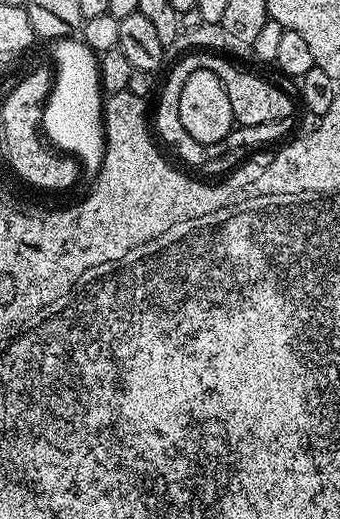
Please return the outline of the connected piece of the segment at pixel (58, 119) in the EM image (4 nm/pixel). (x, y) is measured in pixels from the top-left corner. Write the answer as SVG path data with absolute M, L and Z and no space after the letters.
M79 37L60 39L52 47L55 47L51 51L52 57L55 58L53 82L51 95L43 110L42 130L60 152L78 159L80 168L86 174L88 171L88 176L94 177L98 175L103 164L105 146L103 133L105 92L99 86L99 61L96 52L90 51Z

